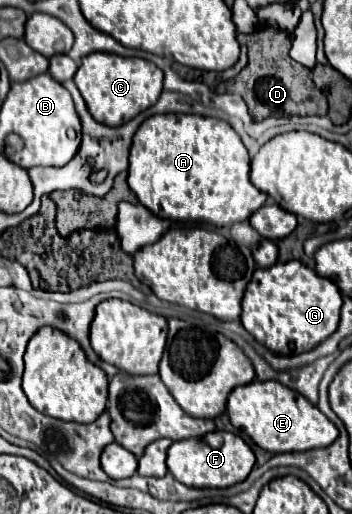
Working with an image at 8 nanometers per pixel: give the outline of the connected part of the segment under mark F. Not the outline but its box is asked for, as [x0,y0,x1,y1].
[167,432,255,488]

